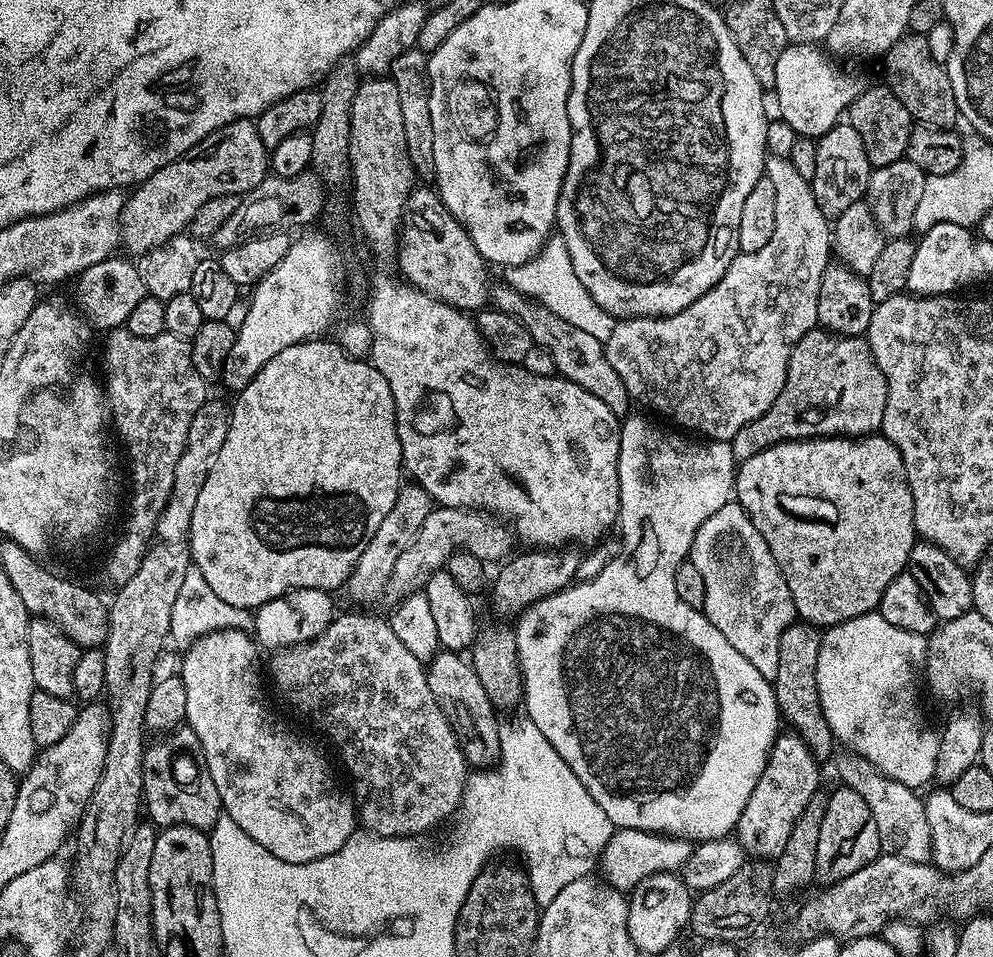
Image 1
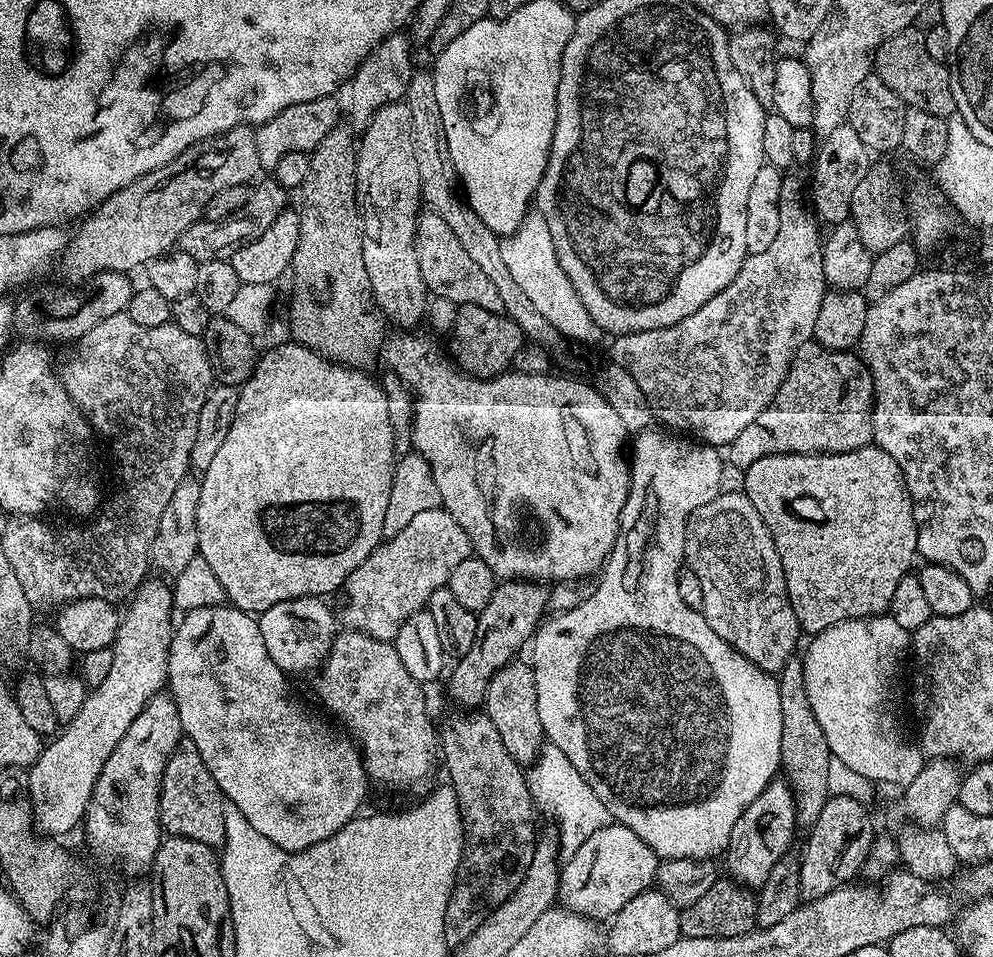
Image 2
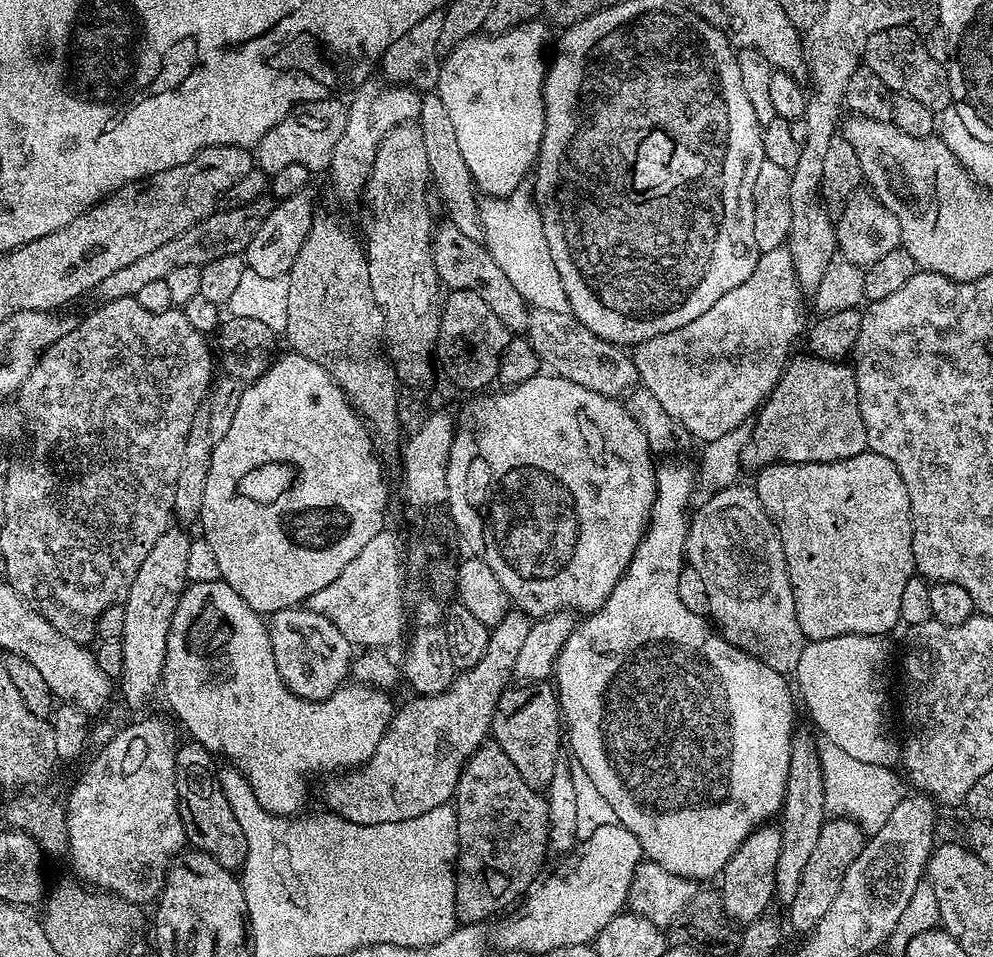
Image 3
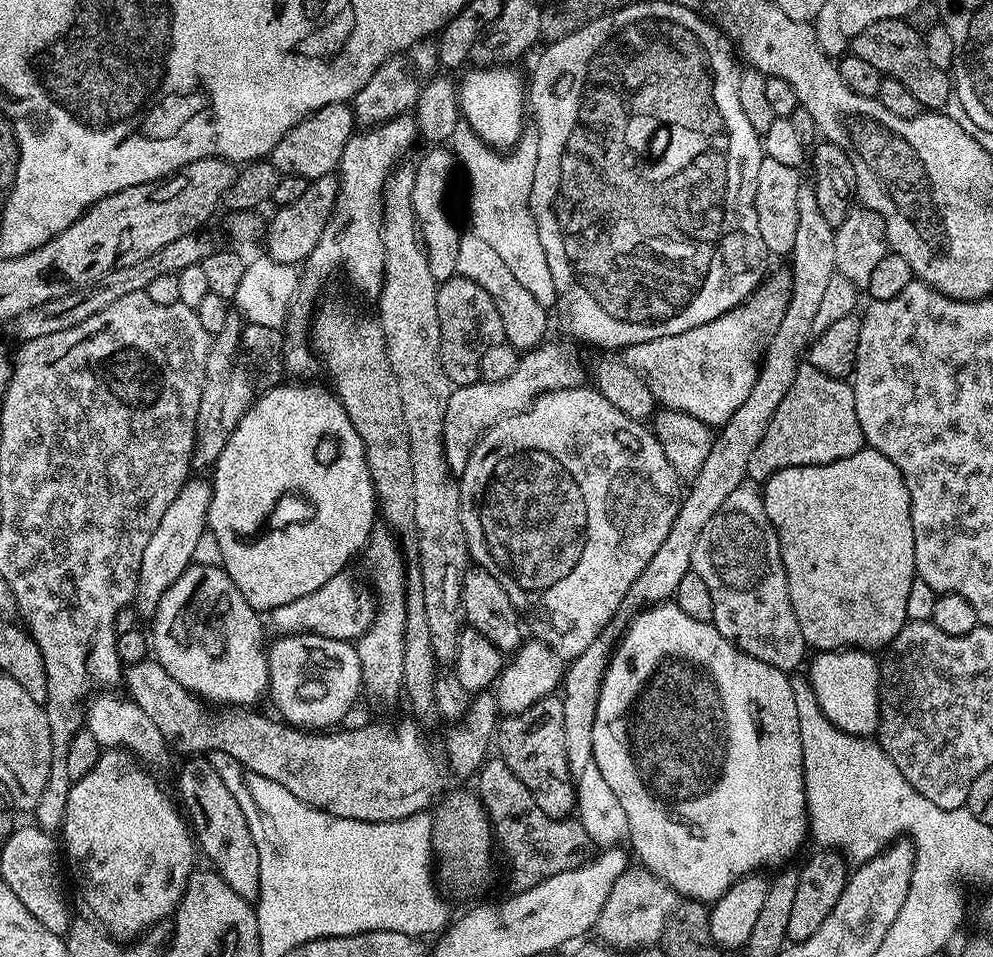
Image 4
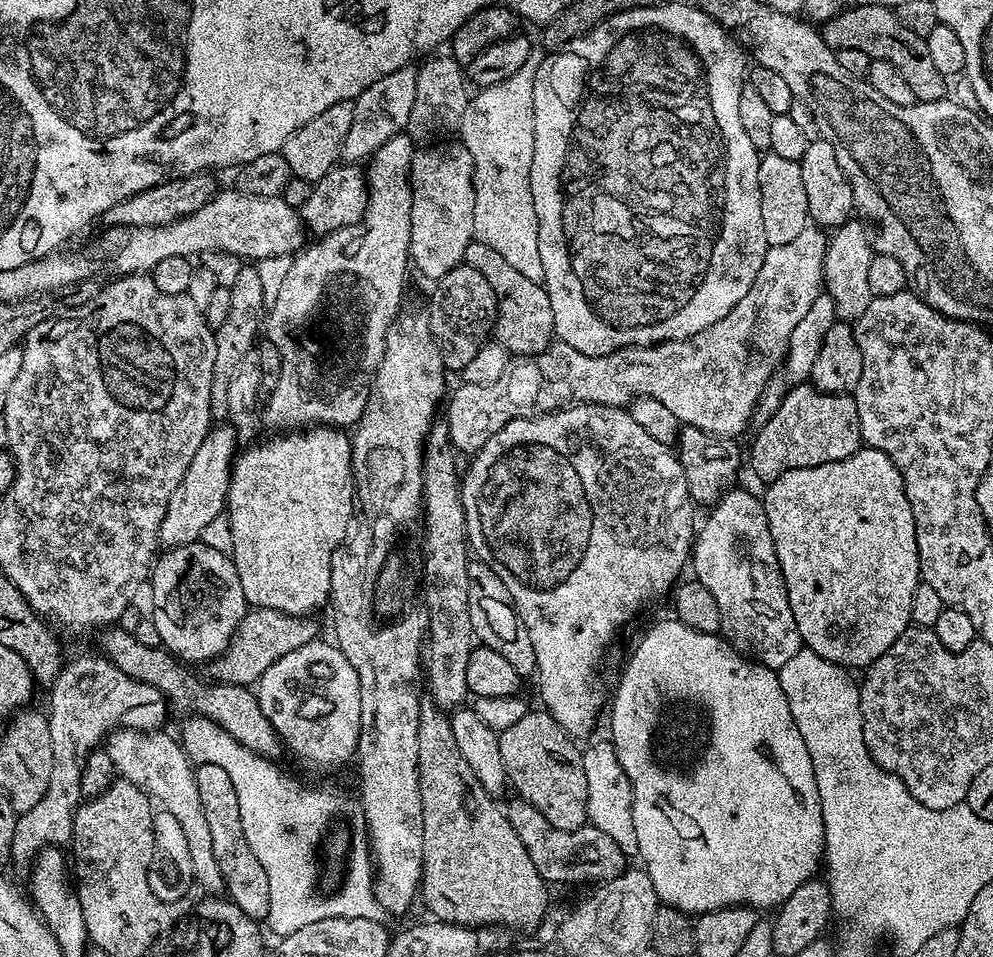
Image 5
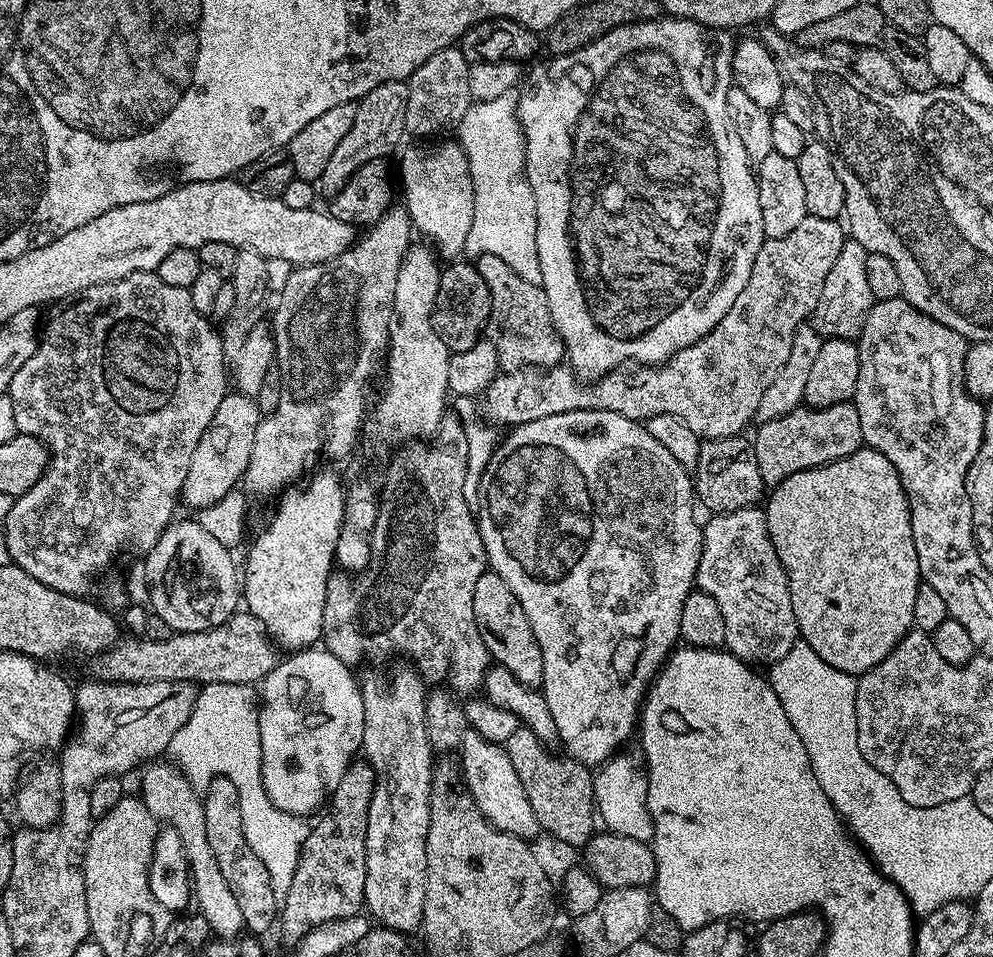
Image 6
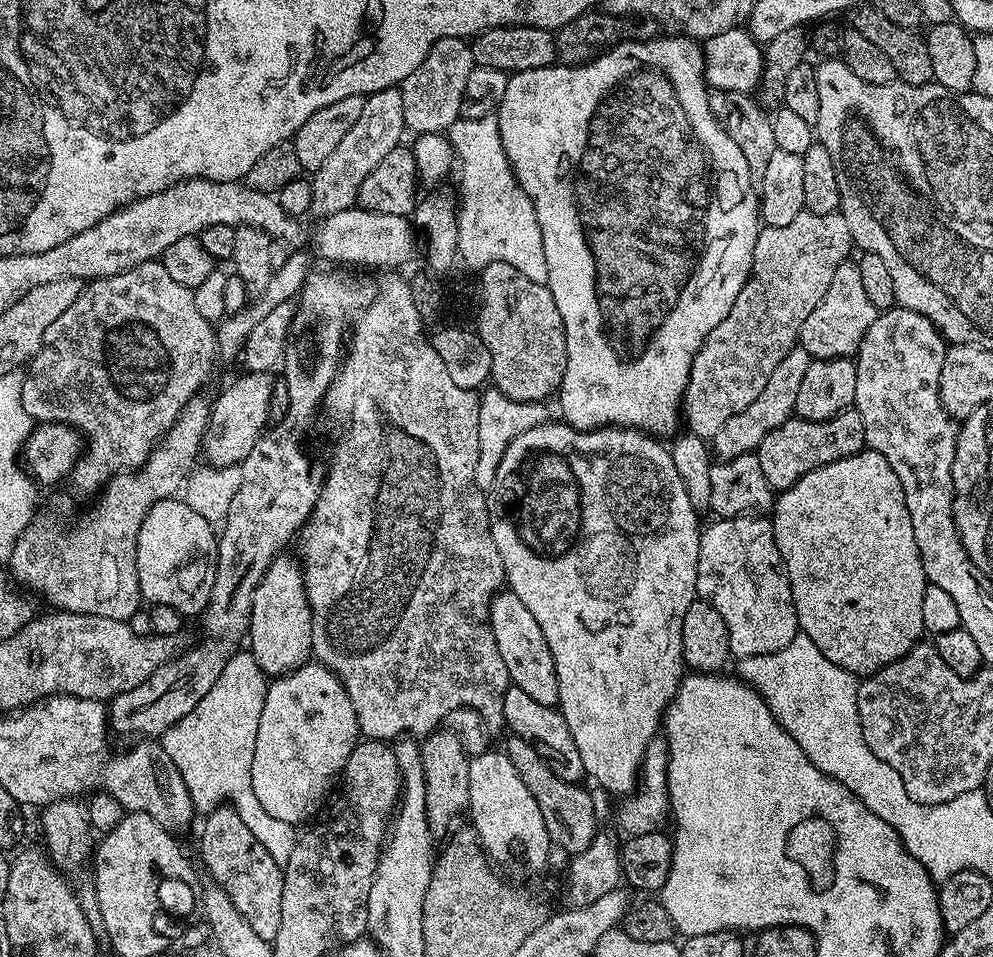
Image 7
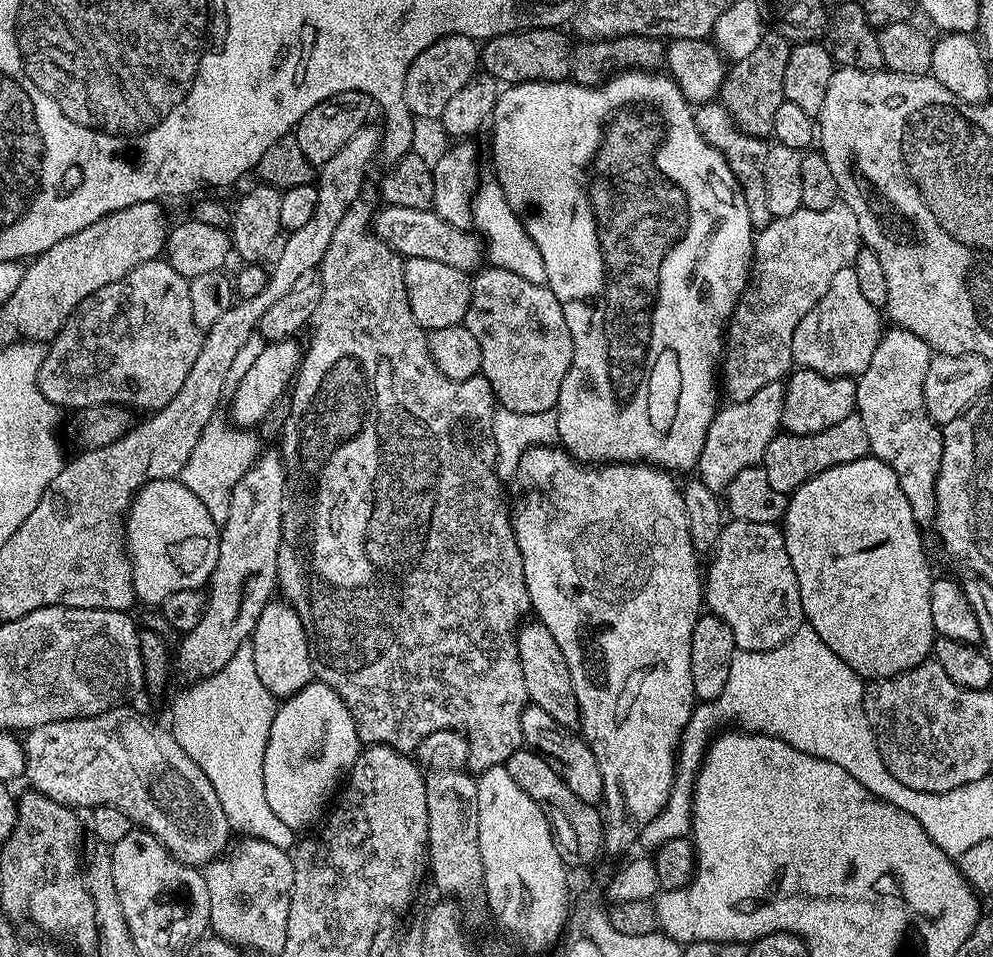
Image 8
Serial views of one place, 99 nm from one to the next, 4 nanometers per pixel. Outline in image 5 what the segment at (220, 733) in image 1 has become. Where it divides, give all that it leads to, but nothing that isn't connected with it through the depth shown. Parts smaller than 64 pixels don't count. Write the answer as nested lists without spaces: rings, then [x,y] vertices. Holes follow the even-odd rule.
[[[199,542],[169,548],[163,554],[164,557],[161,555],[153,563],[150,575],[153,604],[150,619],[154,622],[154,626],[158,626],[161,645],[181,662],[214,660],[226,650],[246,611],[242,582],[238,582],[238,570],[231,555],[227,552],[210,550],[210,546]]]

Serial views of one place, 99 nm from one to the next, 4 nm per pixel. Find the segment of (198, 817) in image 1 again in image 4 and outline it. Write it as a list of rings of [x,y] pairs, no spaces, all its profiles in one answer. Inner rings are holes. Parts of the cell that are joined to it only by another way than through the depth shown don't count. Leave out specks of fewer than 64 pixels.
[[[196,754],[185,760],[188,761],[180,768],[180,794],[184,798],[185,809],[200,808],[199,847],[212,859],[211,867],[224,879],[226,886],[238,894],[238,898],[249,902],[259,900],[258,846],[254,846],[242,806],[238,806],[238,802],[234,802],[234,794],[226,790],[226,782],[222,782],[218,770],[214,770],[211,759]]]

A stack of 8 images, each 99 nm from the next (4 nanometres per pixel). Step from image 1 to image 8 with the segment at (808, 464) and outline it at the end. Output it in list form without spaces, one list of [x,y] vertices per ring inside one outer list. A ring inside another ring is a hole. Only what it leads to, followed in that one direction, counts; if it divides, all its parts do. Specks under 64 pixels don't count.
[[[869,454],[858,462],[846,462],[842,466],[822,470],[822,474],[798,486],[795,492],[788,496],[788,509],[782,521],[782,531],[786,554],[790,554],[790,566],[794,566],[794,574],[798,578],[804,620],[818,634],[818,638],[822,638],[822,642],[826,642],[826,646],[830,646],[830,650],[834,650],[834,654],[838,654],[838,658],[842,658],[842,662],[850,666],[850,670],[854,670],[865,681],[871,682],[902,674],[933,655],[938,639],[934,630],[934,618],[930,618],[930,590],[934,573],[928,565],[928,556],[924,553],[924,540],[920,537],[921,525],[916,523],[910,510],[910,502],[906,502],[906,494],[902,494],[898,486],[898,474],[894,474],[894,470],[885,460]]]

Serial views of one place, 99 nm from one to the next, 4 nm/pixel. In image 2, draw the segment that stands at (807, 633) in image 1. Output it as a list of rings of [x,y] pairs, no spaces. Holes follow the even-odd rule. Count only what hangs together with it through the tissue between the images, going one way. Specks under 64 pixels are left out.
[[[803,659],[788,660],[783,670],[778,673],[778,679],[778,699],[782,701],[780,767],[787,784],[792,787],[792,797],[796,803],[796,827],[800,830],[810,830],[814,822],[818,822],[818,814],[822,814],[822,806],[826,806],[830,795],[828,779],[830,762],[834,757],[826,742],[826,734],[822,734],[822,726],[818,726],[818,718],[814,718],[810,698],[806,698]]]

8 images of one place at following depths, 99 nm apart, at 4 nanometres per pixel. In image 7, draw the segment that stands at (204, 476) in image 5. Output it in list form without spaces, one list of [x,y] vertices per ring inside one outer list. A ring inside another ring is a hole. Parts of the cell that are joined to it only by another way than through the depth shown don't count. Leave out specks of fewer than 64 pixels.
[[[243,374],[217,400],[211,401],[212,412],[208,415],[208,429],[204,435],[203,455],[208,455],[207,463],[217,468],[243,465],[244,459],[254,450],[257,440],[260,439],[268,424],[268,407],[270,394],[274,383],[273,377],[268,374]]]

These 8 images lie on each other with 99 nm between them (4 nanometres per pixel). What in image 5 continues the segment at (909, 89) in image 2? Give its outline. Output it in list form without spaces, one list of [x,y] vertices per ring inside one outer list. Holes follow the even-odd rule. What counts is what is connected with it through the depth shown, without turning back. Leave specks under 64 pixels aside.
[[[879,2],[864,4],[861,8],[845,7],[823,21],[819,34],[826,42],[826,46],[830,46],[835,53],[847,49],[862,50],[870,60],[890,62],[890,66],[894,66],[894,70],[898,70],[898,74],[902,74],[903,80],[910,85],[910,90],[914,90],[917,102],[945,99],[946,78],[935,68],[934,62],[930,59],[930,50],[926,50],[925,37],[906,30],[906,26],[898,22],[893,9],[882,6]]]

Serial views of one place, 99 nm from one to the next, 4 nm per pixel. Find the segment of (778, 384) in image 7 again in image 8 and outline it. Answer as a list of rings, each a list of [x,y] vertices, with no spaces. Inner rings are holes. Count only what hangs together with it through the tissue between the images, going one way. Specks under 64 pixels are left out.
[[[775,380],[746,398],[746,402],[728,402],[725,405],[710,422],[710,430],[706,430],[698,465],[699,480],[706,482],[706,486],[714,493],[728,488],[730,482],[742,474],[742,470],[755,468],[763,461],[766,446],[770,446],[782,428],[780,419],[784,409],[784,384]]]

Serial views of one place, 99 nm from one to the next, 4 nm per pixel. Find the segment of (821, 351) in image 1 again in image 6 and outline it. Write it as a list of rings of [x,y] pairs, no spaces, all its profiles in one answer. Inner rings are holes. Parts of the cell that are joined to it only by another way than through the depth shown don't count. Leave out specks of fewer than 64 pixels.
[[[852,402],[825,408],[801,406],[790,414],[759,425],[755,430],[758,471],[768,486],[780,484],[786,478],[790,478],[790,474],[821,468],[823,464],[832,464],[865,447],[862,422],[858,419],[858,410]]]

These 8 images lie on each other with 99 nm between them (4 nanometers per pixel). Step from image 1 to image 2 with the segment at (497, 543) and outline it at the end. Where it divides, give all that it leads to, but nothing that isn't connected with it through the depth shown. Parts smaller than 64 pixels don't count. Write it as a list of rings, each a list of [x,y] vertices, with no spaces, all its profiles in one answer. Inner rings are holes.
[[[444,507],[425,510],[423,514],[410,522],[406,530],[387,537],[370,555],[354,574],[344,583],[344,620],[353,632],[370,634],[370,638],[378,638],[389,642],[395,641],[398,630],[410,618],[410,614],[421,611],[427,605],[430,594],[434,590],[445,587],[454,566],[466,562],[473,555],[472,543],[466,530],[448,513]]]

